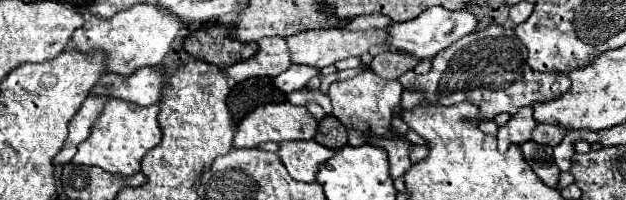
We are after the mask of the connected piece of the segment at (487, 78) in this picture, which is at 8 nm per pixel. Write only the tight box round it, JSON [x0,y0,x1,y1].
[401,25,569,119]

